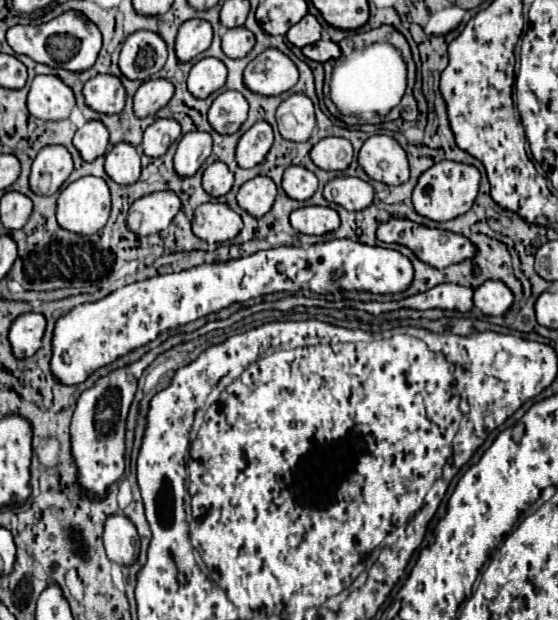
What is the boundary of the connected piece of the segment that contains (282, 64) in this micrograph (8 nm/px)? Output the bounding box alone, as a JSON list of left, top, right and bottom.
[244,49,298,95]

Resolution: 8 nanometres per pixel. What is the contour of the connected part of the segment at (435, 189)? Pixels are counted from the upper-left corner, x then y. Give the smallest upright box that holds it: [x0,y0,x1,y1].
[412,161,480,221]

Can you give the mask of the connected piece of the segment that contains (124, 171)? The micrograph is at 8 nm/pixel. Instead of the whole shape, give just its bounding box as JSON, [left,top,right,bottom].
[106,143,140,185]

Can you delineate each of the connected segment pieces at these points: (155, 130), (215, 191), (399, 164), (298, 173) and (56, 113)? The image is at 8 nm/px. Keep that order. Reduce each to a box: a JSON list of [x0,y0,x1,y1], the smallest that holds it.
[[144,119,180,157],[202,161,234,197],[358,135,410,185],[282,165,318,201],[28,75,76,121]]

